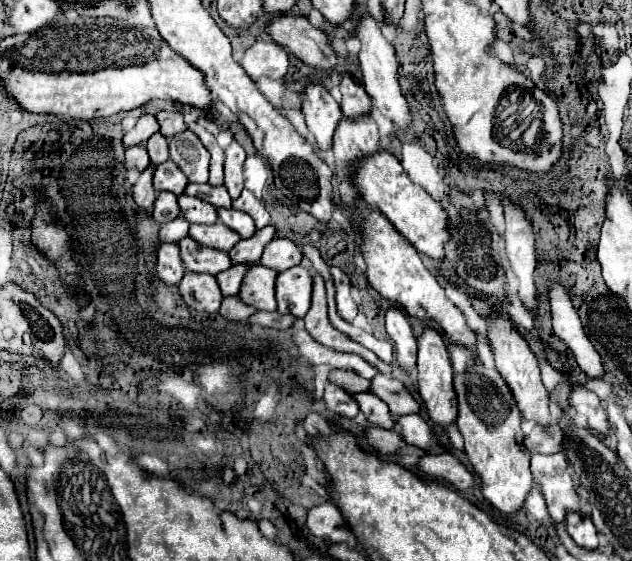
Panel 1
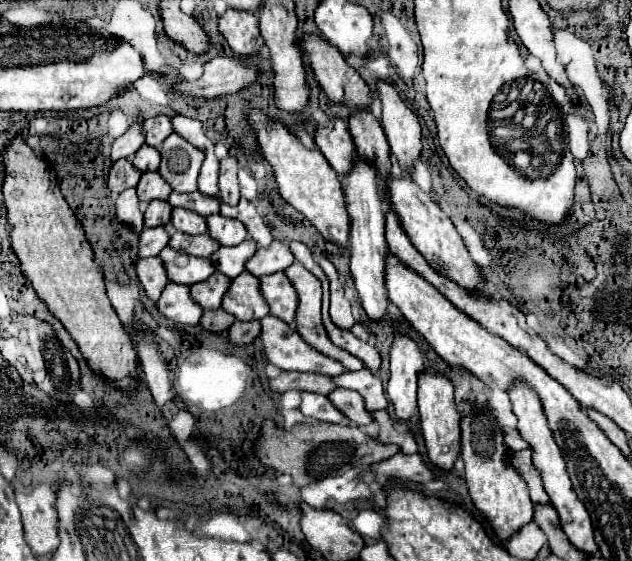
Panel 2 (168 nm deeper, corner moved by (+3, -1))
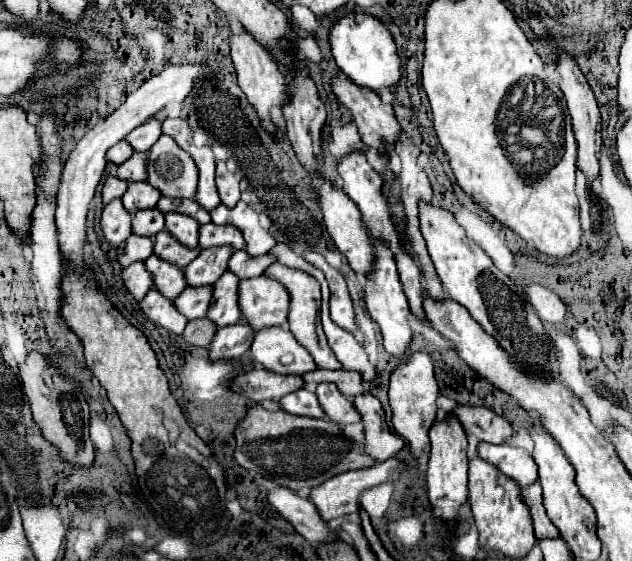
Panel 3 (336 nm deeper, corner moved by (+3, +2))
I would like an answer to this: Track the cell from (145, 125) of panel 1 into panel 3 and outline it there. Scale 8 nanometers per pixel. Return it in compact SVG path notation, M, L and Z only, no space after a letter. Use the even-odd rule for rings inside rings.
M123 139L123 141L119 141L117 145L113 145L113 147L109 149L107 159L109 159L111 163L115 163L115 165L121 165L121 163L125 163L131 155L133 155L133 149L131 149L131 145Z

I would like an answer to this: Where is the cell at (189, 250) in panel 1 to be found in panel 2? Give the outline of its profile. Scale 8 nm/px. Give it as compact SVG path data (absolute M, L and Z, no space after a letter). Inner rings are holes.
M165 246L163 252L159 252L159 258L165 262L169 280L177 284L197 284L207 280L215 272L213 262L209 258L185 256L185 252L177 252L169 246Z

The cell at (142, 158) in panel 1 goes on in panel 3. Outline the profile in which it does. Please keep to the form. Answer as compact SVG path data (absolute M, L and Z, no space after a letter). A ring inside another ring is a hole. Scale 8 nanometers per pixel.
M109 175L107 181L105 181L105 185L103 185L103 205L107 205L109 201L113 201L117 197L123 197L127 185L129 185L127 181L121 181L115 175Z

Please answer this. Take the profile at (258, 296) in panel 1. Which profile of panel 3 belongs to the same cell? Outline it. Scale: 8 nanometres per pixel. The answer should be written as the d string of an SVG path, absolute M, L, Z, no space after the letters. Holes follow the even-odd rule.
M223 273L213 285L213 297L209 303L207 319L217 327L227 327L241 321L241 311L237 305L237 285L239 279L233 273Z

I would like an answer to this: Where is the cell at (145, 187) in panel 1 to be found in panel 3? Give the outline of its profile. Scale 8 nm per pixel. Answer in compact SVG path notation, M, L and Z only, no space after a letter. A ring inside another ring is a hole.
M113 199L101 213L101 231L111 247L119 247L131 235L131 213L121 205L121 199Z

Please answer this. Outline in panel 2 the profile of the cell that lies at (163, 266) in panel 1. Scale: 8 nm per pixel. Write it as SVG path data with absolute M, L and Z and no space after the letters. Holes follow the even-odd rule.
M159 256L139 260L137 262L137 276L139 276L139 282L151 300L159 300L165 284L169 284L163 260Z

